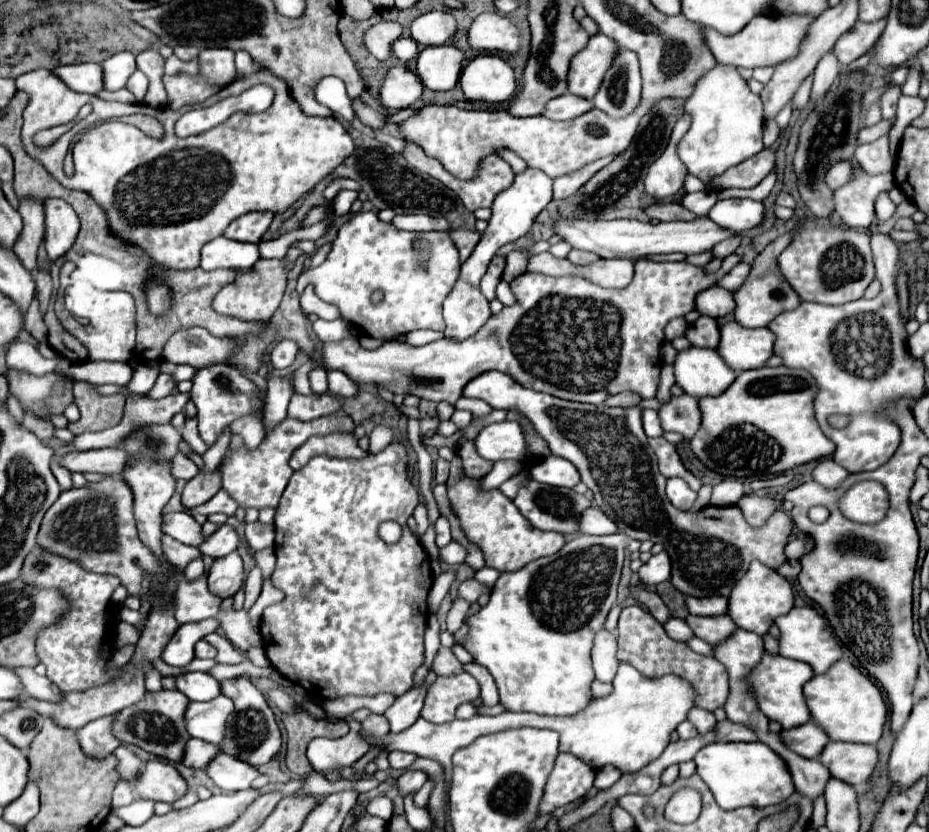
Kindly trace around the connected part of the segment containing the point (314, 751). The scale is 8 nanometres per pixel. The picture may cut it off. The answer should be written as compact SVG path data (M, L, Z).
M348 720L348 724L350 724L350 732L346 736L342 736L338 740L314 738L308 744L308 760L310 760L312 768L316 772L324 774L328 782L342 780L340 770L348 768L352 762L356 762L370 750L370 746L358 736L360 722Z

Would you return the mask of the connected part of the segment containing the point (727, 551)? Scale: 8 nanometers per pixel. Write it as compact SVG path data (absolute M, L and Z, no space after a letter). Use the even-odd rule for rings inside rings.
M482 372L474 380L470 380L464 386L462 396L466 398L482 398L488 402L492 408L502 408L502 410L514 410L528 418L534 426L534 430L548 442L552 454L562 456L570 460L578 472L582 482L594 492L594 502L596 506L604 512L610 514L610 520L616 522L618 530L634 540L652 540L660 542L666 552L672 558L672 576L670 582L674 588L678 588L682 594L688 596L728 596L736 580L740 580L752 560L760 560L762 564L770 568L778 568L786 556L784 556L784 546L788 542L788 536L792 532L792 520L784 510L776 510L772 518L766 520L764 526L754 528L746 522L742 516L742 510L738 506L706 506L696 514L690 512L680 512L676 510L670 500L664 494L666 478L658 472L656 456L648 444L648 438L642 428L642 408L632 406L632 408L608 408L608 406L594 406L594 404L582 404L582 402L570 402L562 400L550 394L536 392L532 388L520 386L516 380L512 380L504 372Z

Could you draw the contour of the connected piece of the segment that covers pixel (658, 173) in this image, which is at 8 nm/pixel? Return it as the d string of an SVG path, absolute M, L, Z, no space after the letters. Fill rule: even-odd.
M682 116L674 126L668 148L648 170L644 186L646 186L646 192L658 200L676 194L684 186L684 176L688 172L682 160L678 160L678 142L682 140L688 128L690 128L690 118Z

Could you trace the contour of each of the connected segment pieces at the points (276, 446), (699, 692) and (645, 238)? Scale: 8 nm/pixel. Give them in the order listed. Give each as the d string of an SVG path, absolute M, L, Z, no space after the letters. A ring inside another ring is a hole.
M336 412L332 416L322 416L316 420L282 420L274 428L266 428L266 436L260 442L258 448L250 450L246 446L228 450L228 454L222 460L220 474L222 474L222 488L228 492L230 498L238 502L240 508L276 508L280 502L280 496L294 474L290 468L290 456L294 454L296 448L300 448L310 436L328 436L334 432L354 432L356 424L346 412Z
M632 604L622 608L618 620L618 660L630 662L642 676L646 678L660 678L666 674L682 676L694 688L694 706L714 712L716 708L724 706L728 698L728 672L724 664L720 664L714 656L702 656L686 648L684 642L676 642L666 636L660 622L656 622L648 610L640 604Z
M698 216L688 222L672 220L654 225L640 220L560 220L556 224L556 234L560 234L574 248L596 252L600 258L640 258L646 254L666 252L698 254L734 235L730 230L714 224L708 216Z

